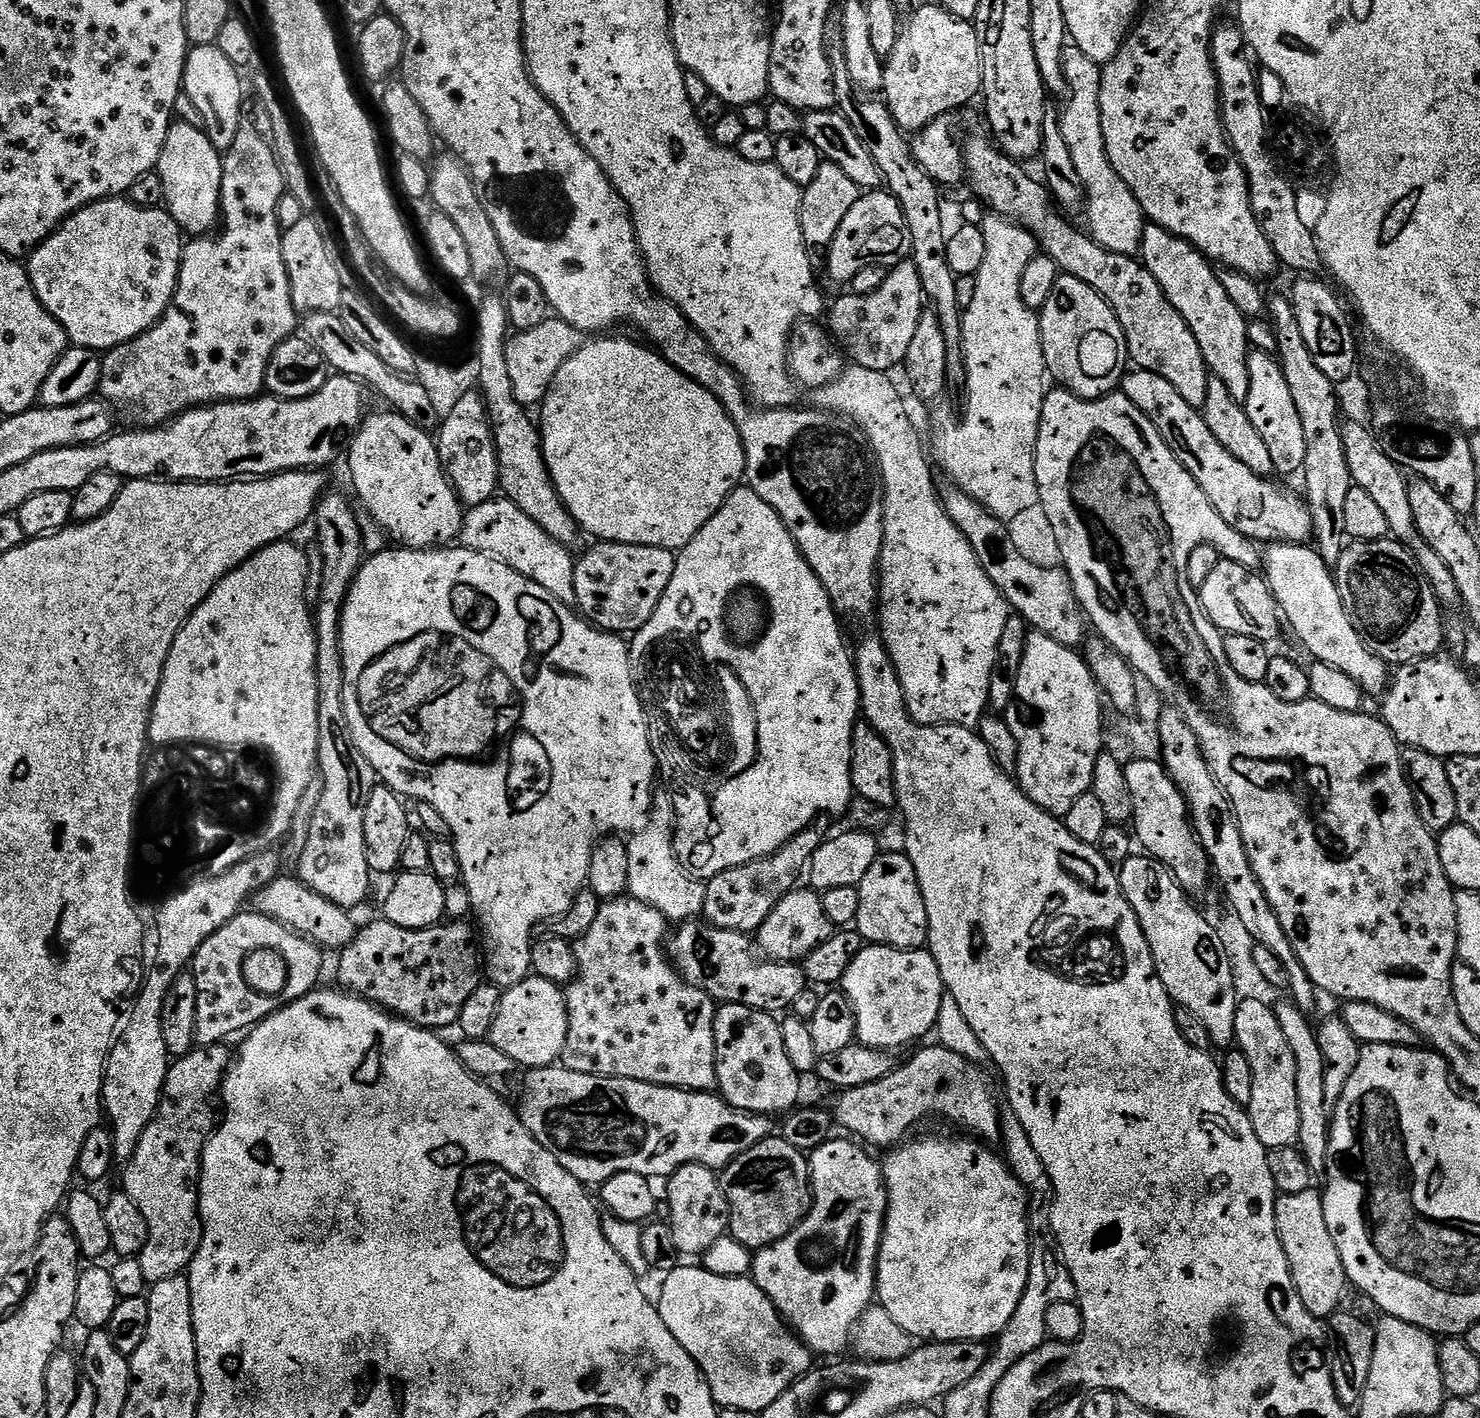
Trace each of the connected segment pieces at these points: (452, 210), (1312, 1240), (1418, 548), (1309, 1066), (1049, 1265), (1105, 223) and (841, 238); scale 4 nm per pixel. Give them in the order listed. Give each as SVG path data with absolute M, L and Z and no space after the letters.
M451 154L442 156L430 168L432 174L431 203L436 203L435 211L446 214L446 218L450 218L454 226L458 226L462 239L466 241L466 250L470 253L472 276L475 279L488 280L499 270L500 263L503 265L506 260L502 246L498 242L498 234L494 230L494 222L490 222L490 214L486 214L478 198L474 182L463 164Z
M1315 1187L1302 1190L1302 1194L1277 1195L1276 1229L1282 1242L1282 1250L1286 1250L1286 1258L1290 1266L1290 1274L1294 1286L1298 1290L1298 1298L1302 1298L1302 1306L1310 1310L1318 1318L1327 1318L1341 1307L1340 1299L1344 1296L1344 1288L1348 1284L1348 1275L1342 1266L1342 1258L1338 1254L1338 1246L1334 1246L1334 1238L1330 1238L1330 1229L1326 1226L1323 1195Z
M1347 421L1341 427L1340 433L1342 446L1346 448L1346 466L1350 466L1353 485L1366 490L1366 494L1370 494L1370 499L1382 510L1389 533L1416 557L1420 568L1424 571L1424 577L1430 582L1441 605L1445 609L1459 609L1461 600L1458 587L1454 586L1454 578L1450 570L1446 570L1446 562L1442 562L1442 558L1434 554L1434 550L1422 538L1422 534L1418 534L1418 526L1414 526L1414 514L1410 510L1410 494L1405 469L1385 454L1383 443L1378 439L1377 433L1369 427L1358 422Z
M1286 998L1275 1006L1278 1026L1282 1026L1282 1034L1286 1034L1286 1046L1290 1046L1294 1054L1294 1062L1298 1070L1298 1138L1300 1153L1312 1168L1313 1173L1323 1173L1328 1149L1328 1130L1330 1127L1330 1106L1326 1102L1324 1063L1322 1050L1316 1041L1317 1033L1314 1024L1304 1017L1304 1012L1296 1004L1291 1004Z
M1033 1211L1030 1216L1030 1247L1032 1257L1030 1258L1030 1270L1028 1271L1028 1285L1018 1302L1018 1310L1010 1318L1010 1322L1000 1333L994 1344L994 1360L1003 1366L1011 1366L1024 1356L1031 1356L1033 1352L1043 1349L1049 1339L1046 1330L1046 1310L1054 1306L1054 1302L1066 1302L1076 1300L1076 1287L1072 1276L1058 1255L1054 1247L1053 1237L1050 1235L1050 1216L1047 1211Z
M1075 46L1065 47L1064 73L1068 83L1068 105L1063 105L1060 113L1060 129L1062 138L1066 138L1066 146L1070 146L1070 158L1074 158L1074 166L1078 166L1078 174L1082 174L1086 193L1086 213L1088 212L1087 231L1092 239L1106 250L1136 256L1140 251L1146 217L1140 209L1138 198L1134 198L1130 186L1122 182L1106 154L1100 109L1101 71L1101 65L1086 58L1082 50Z
M887 190L865 191L860 200L850 206L850 214L842 218L842 226L838 226L838 234L827 250L828 276L834 283L848 286L858 270L891 270L907 261L911 254L910 226L906 226L902 206Z

